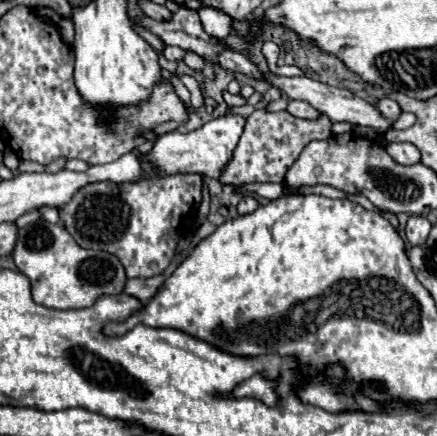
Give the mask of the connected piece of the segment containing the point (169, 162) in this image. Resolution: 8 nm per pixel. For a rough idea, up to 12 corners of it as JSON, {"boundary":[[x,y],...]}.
{"boundary":[[246,117],[164,133],[146,157],[162,173],[218,179]]}

